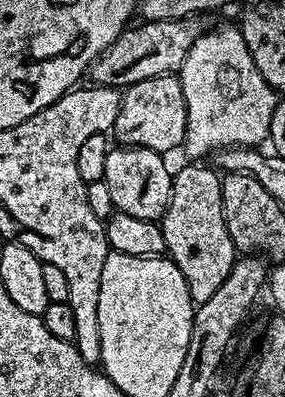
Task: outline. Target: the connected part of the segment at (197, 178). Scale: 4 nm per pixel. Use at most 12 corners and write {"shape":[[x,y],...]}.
{"shape":[[209,164],[173,174],[161,226],[195,303],[232,271],[236,250]]}

